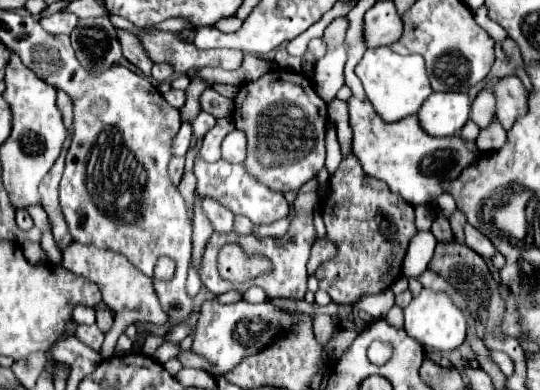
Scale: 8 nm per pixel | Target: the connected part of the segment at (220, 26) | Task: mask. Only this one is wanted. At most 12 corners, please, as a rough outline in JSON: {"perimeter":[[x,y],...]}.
{"perimeter":[[232,16],[220,19],[214,27],[223,33],[234,33],[243,21]]}

